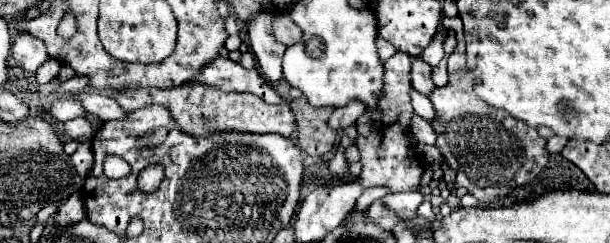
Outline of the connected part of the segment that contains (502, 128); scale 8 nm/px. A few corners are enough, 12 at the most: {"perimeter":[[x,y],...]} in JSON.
{"perimeter":[[461,18],[449,84],[429,96],[457,188],[495,202],[545,168],[537,128],[473,92]]}

